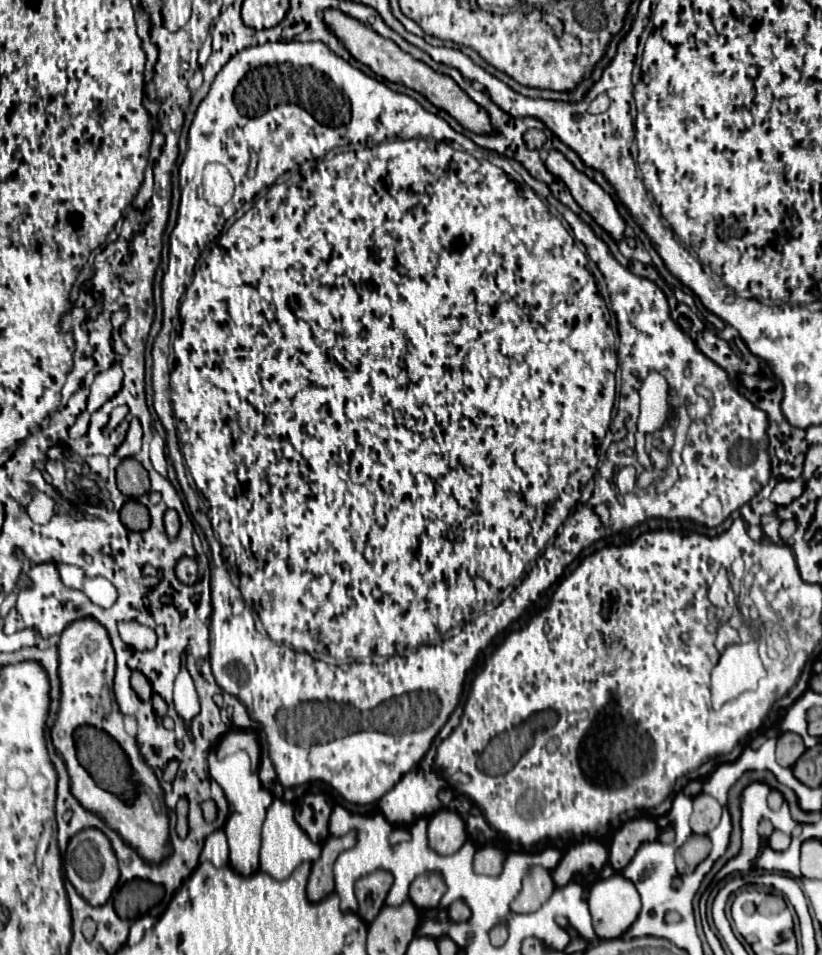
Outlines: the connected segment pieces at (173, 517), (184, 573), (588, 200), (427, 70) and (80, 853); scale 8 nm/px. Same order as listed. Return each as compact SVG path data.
M166 510L166 514L164 514L164 526L166 526L168 538L176 538L176 534L180 530L180 520L178 520L178 512L176 510Z
M180 558L176 564L176 576L184 584L196 584L198 580L198 562L194 558Z
M552 150L548 152L546 158L546 168L552 172L556 178L560 178L568 190L572 192L574 200L606 230L610 236L620 242L624 236L624 220L620 218L618 210L614 208L614 200L586 174L578 172L566 158L564 154Z
M328 8L324 12L324 22L326 26L334 32L334 36L344 44L344 48L352 54L354 60L366 64L374 74L378 76L384 76L386 80L390 82L396 82L396 84L404 84L416 92L420 92L422 96L426 96L436 108L442 108L446 110L452 118L456 118L466 130L470 132L476 132L476 134L490 134L492 132L492 126L490 126L490 118L486 114L484 108L480 108L472 98L468 98L468 94L450 78L450 76L444 76L444 74L438 74L434 72L430 66L426 66L424 62L412 58L410 54L402 52L392 40L376 34L372 28L360 24L358 20L352 20L352 16L340 12L340 10L334 10L334 8Z
M84 828L84 832L78 832L72 842L68 842L64 868L68 880L74 884L78 894L84 896L92 906L106 904L120 880L120 870L116 864L116 854L112 852L112 844L108 844L108 836L98 828Z

